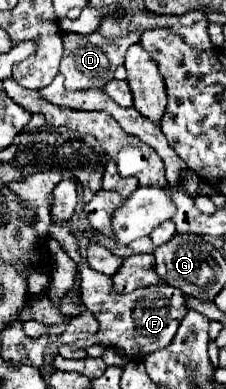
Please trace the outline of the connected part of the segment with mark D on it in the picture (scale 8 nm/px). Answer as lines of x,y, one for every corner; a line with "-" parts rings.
65,32
63,44
65,54
59,66
59,72
65,76
65,88
69,90
89,90
89,88
103,88
109,80
113,80
113,72
125,60
125,52
131,44
139,42
139,34
127,34
121,40
105,40
97,32
93,34
75,34

